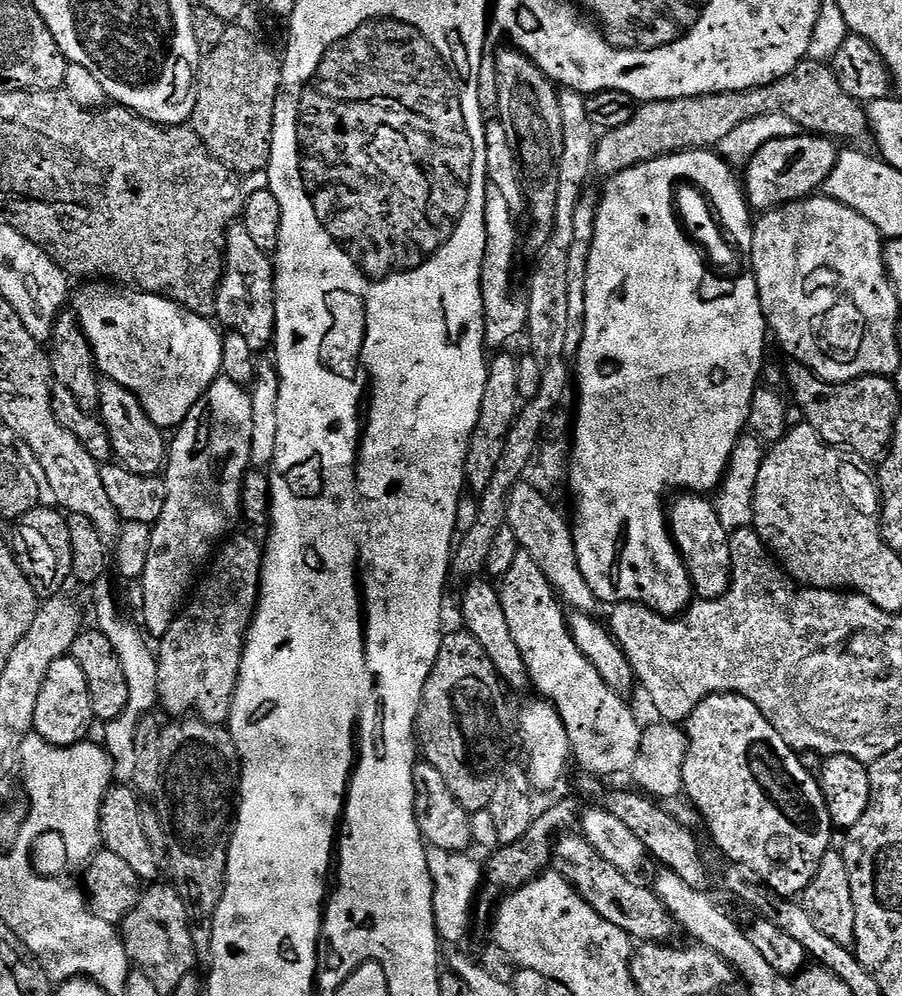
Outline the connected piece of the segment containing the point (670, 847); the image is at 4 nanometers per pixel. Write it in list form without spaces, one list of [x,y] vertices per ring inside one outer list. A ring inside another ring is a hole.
[[[622,790],[610,793],[604,801],[604,807],[628,830],[633,831],[649,855],[653,859],[658,858],[670,868],[688,889],[694,891],[692,893],[705,893],[704,890],[709,886],[710,880],[697,838],[676,819],[658,808],[660,806],[655,801],[641,793],[632,792]]]

